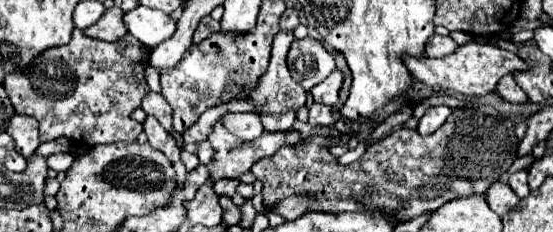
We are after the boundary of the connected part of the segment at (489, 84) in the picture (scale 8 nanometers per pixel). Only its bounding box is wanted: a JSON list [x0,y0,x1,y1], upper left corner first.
[403,41,529,97]

